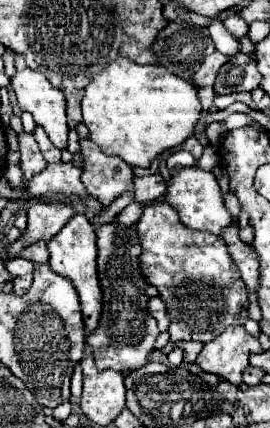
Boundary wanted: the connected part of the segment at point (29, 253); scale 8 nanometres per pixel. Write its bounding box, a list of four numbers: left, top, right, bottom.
[17,242,49,264]

